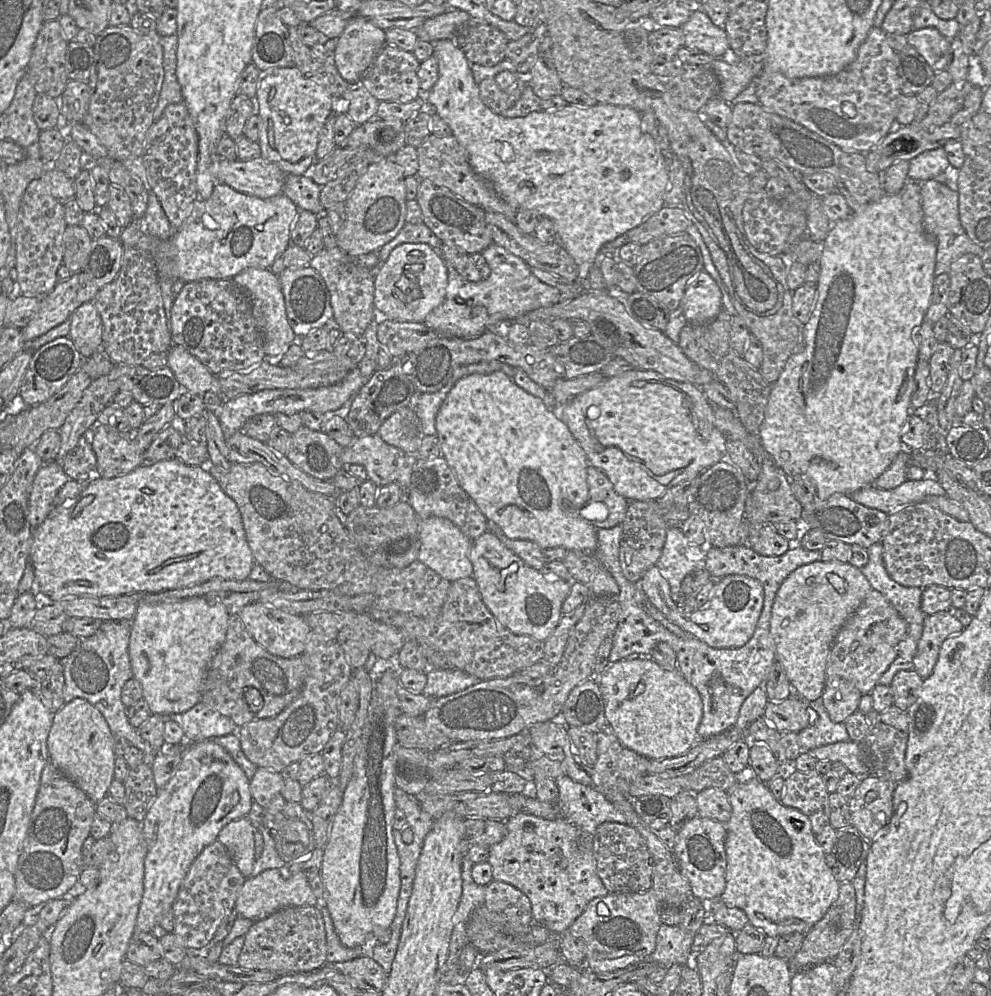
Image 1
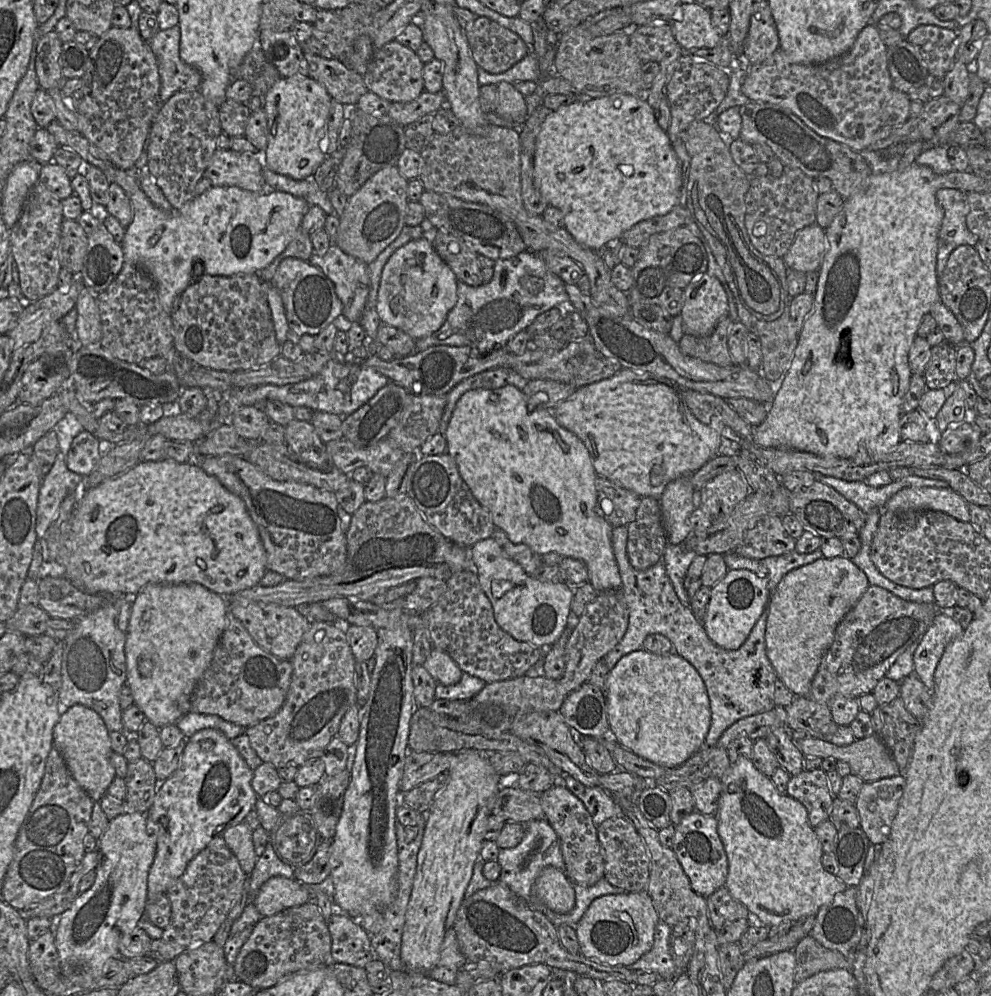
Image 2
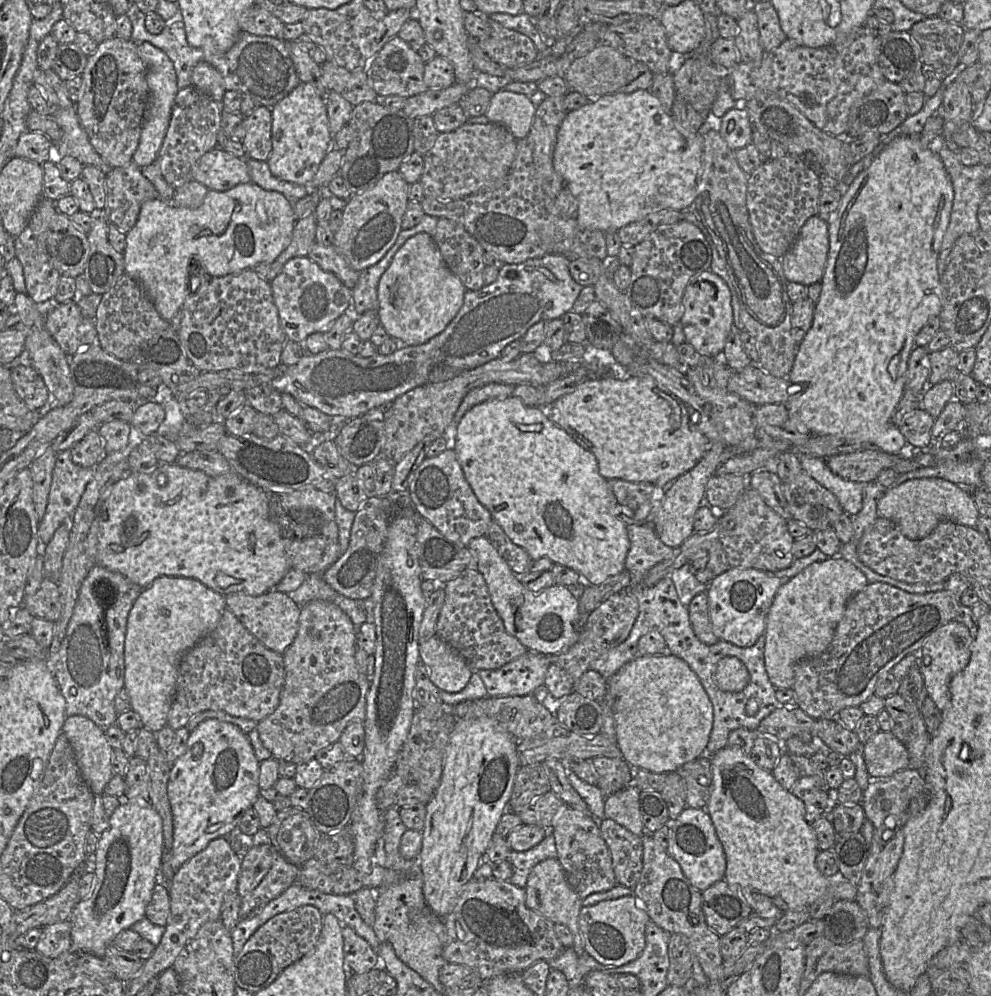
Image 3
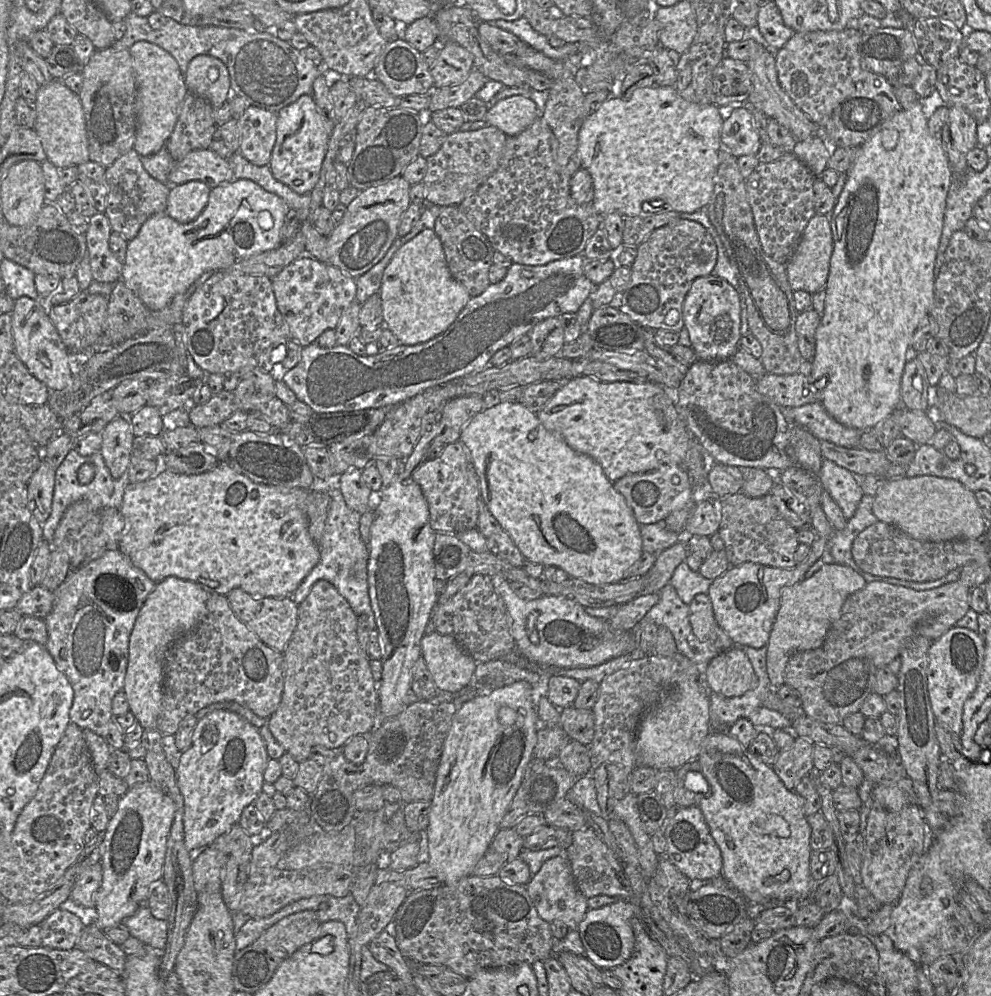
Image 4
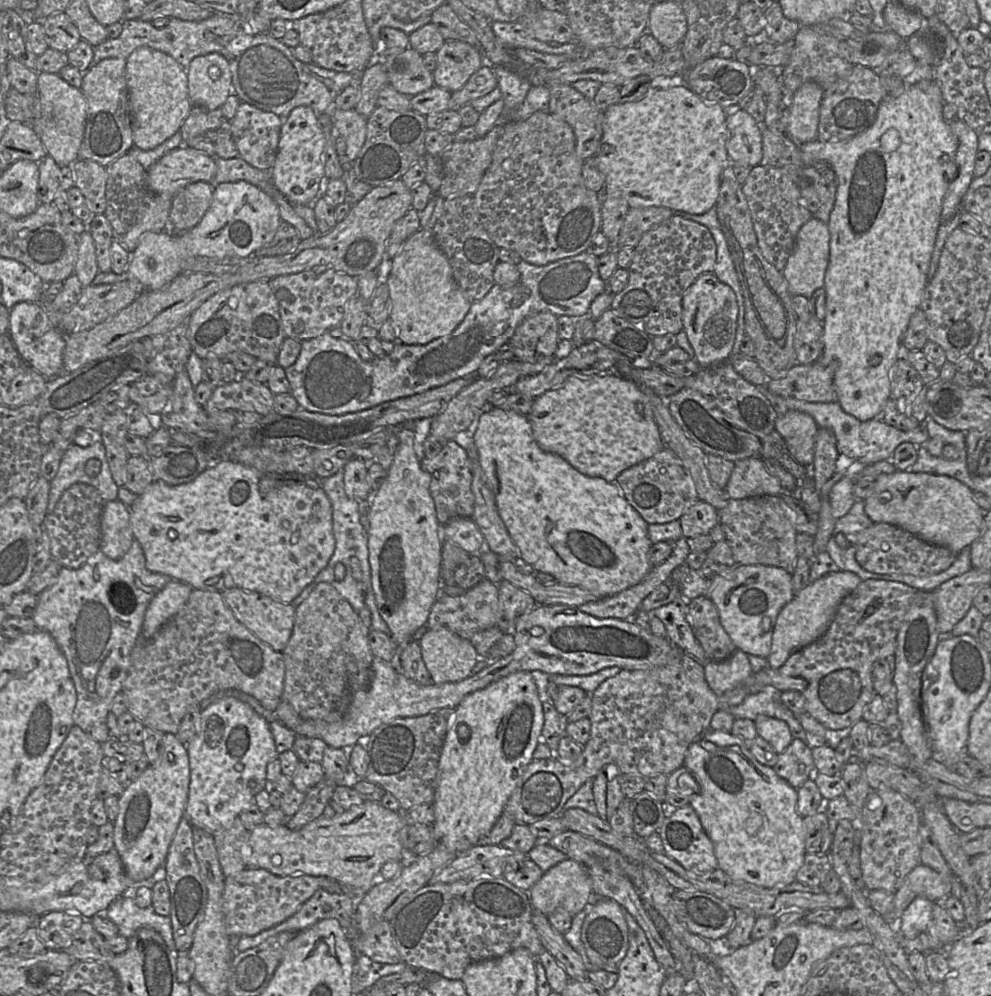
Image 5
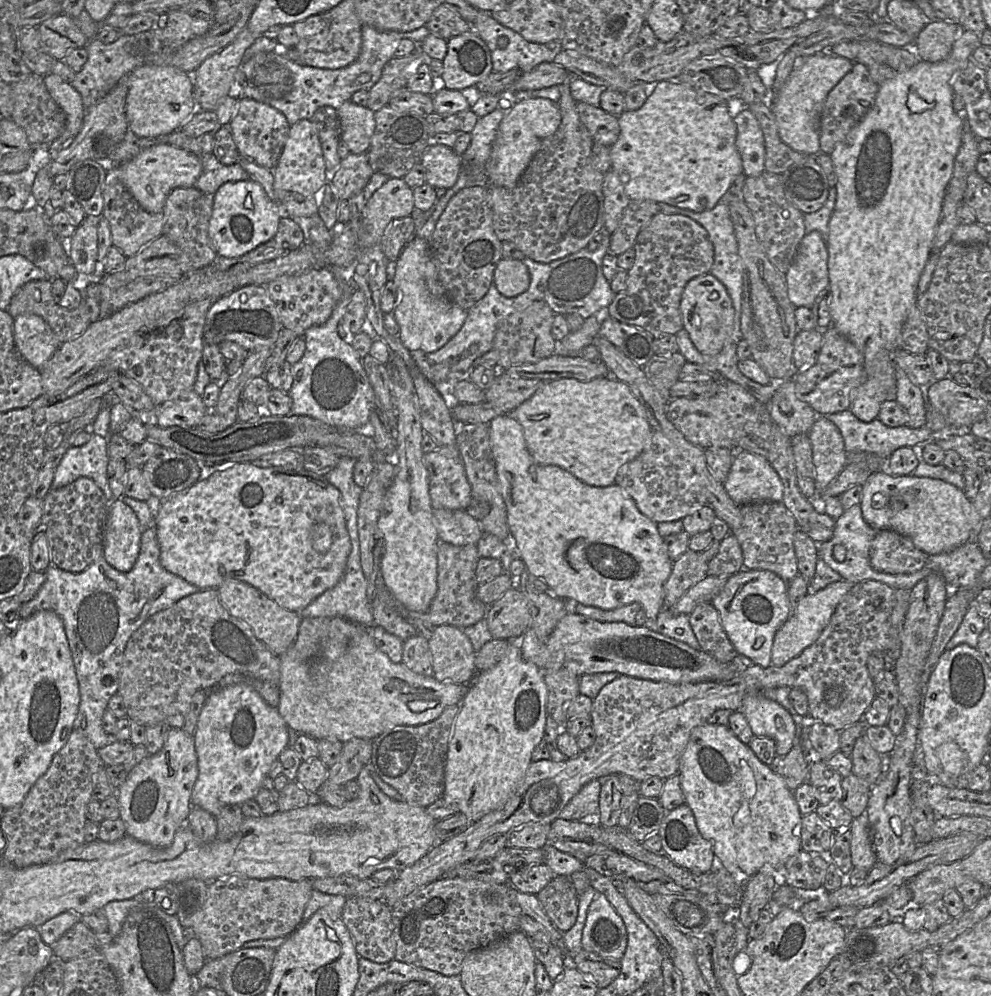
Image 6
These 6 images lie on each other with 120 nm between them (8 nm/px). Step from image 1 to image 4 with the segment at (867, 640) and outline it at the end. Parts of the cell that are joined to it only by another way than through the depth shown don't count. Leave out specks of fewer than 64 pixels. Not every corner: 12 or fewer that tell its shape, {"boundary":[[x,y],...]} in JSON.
{"boundary":[[960,580],[881,581],[848,596],[784,684],[841,724],[908,638],[935,641],[970,609]]}

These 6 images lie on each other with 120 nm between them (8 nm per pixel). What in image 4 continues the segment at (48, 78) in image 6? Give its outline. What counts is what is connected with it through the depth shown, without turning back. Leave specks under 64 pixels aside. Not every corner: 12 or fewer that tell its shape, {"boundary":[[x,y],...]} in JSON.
{"boundary":[[39,86],[34,130],[62,169],[90,160],[79,94]]}

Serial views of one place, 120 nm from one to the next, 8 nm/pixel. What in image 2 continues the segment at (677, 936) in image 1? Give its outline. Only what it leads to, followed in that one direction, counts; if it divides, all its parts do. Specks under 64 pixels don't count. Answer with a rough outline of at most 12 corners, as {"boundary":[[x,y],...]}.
{"boundary":[[659,921],[651,950],[626,967],[675,980],[669,951],[672,926]]}

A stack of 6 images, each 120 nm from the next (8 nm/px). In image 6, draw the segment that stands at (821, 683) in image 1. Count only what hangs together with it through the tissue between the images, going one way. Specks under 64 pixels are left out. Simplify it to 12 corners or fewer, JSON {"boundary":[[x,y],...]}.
{"boundary":[[854,584],[805,595],[777,630],[771,666],[811,646]]}

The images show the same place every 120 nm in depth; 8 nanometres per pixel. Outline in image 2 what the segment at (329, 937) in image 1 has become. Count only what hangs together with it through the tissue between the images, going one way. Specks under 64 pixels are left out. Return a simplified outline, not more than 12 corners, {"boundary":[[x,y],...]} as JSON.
{"boundary":[[340,911],[328,920],[332,962],[365,968],[371,935]]}

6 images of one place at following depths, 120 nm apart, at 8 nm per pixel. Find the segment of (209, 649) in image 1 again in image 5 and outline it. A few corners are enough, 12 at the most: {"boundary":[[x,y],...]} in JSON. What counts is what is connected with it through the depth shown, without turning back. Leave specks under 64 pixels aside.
{"boundary":[[171,580],[150,601],[139,639],[151,639],[193,588]]}

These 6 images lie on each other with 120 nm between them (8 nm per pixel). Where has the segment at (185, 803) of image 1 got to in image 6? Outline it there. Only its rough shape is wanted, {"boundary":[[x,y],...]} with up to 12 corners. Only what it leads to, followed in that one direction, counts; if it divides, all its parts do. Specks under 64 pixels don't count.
{"boundary":[[251,685],[208,693],[191,805],[254,799],[288,726]]}

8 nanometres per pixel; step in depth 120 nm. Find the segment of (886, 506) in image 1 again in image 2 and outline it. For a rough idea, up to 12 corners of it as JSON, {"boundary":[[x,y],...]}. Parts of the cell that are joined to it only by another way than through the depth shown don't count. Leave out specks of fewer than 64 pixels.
{"boundary":[[815,475],[865,513],[883,510],[903,488],[950,488],[943,480],[916,475],[871,487],[864,481],[845,481]]}

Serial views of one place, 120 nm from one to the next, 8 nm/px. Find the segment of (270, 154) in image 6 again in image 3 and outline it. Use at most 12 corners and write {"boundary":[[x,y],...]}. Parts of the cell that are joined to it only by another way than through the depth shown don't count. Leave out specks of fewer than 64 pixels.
{"boundary":[[258,106],[244,117],[247,158],[267,161],[272,151],[272,114]]}

